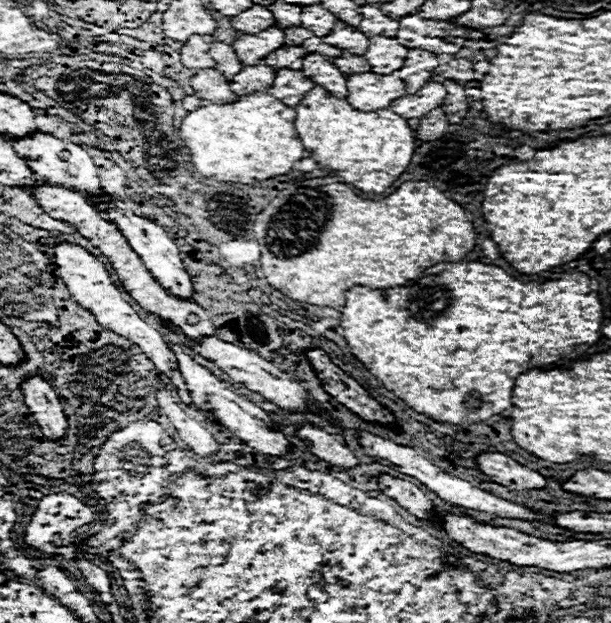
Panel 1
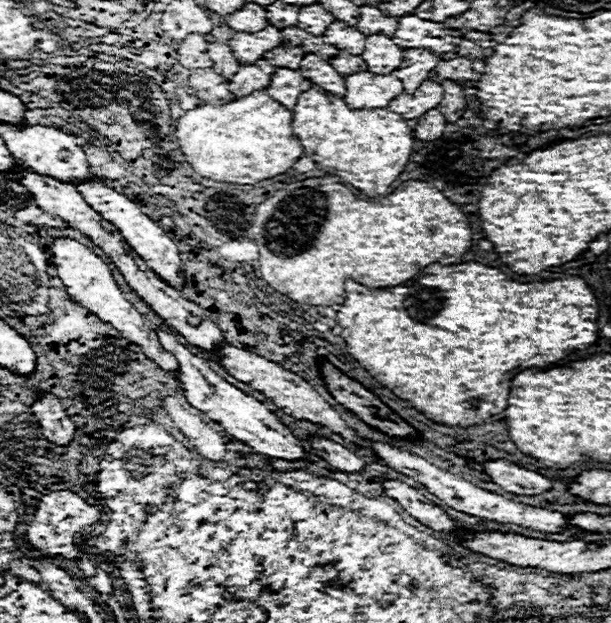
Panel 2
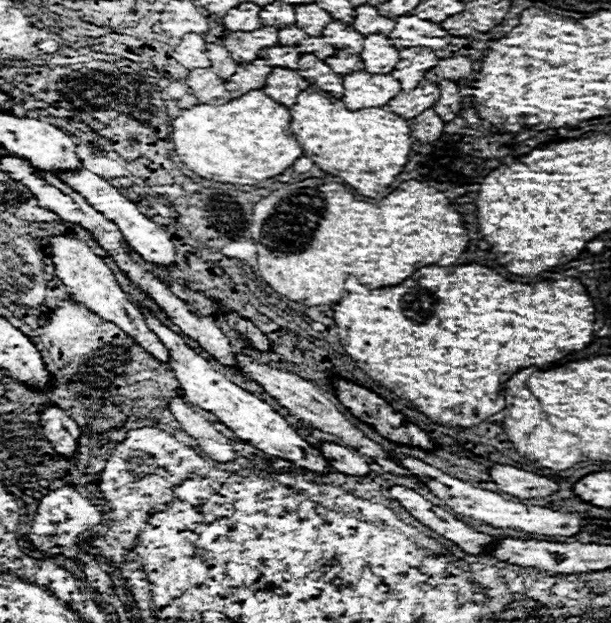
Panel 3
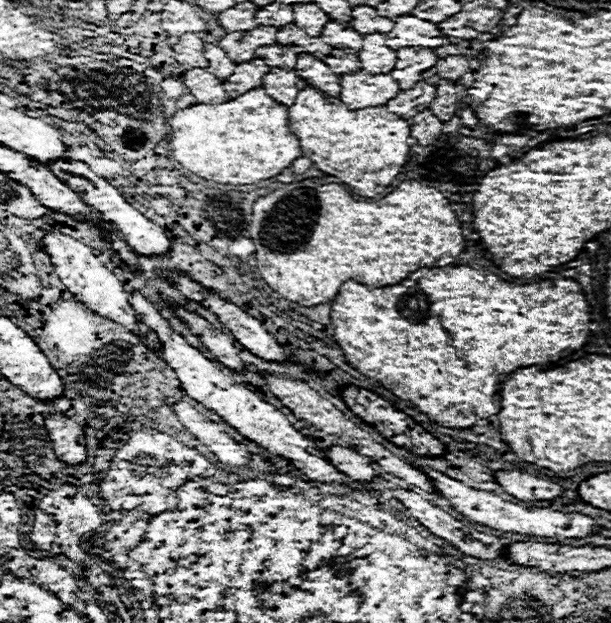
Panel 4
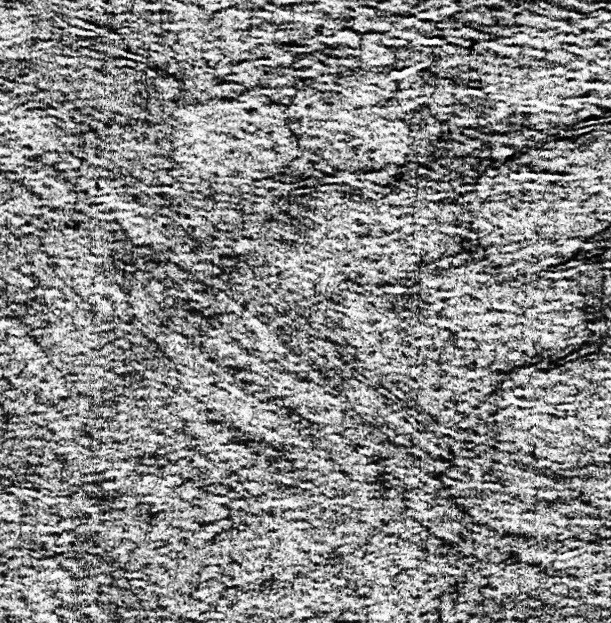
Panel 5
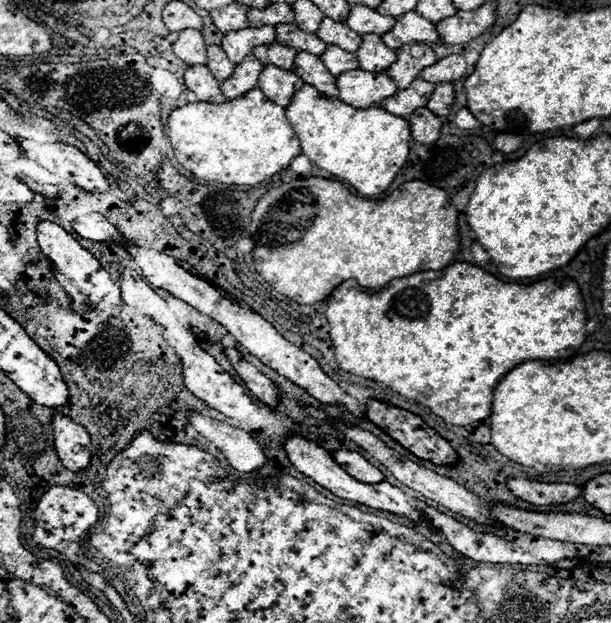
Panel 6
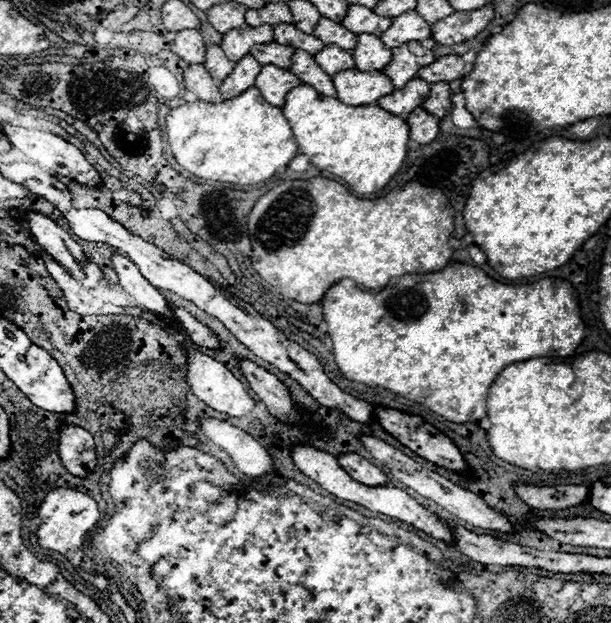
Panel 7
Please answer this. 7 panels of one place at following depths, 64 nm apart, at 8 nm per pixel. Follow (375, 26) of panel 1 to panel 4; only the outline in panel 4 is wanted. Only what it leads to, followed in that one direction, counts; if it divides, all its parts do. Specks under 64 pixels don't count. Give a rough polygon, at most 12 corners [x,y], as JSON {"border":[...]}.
{"border":[[354,6],[350,28],[364,34],[386,34],[394,22],[372,6]]}

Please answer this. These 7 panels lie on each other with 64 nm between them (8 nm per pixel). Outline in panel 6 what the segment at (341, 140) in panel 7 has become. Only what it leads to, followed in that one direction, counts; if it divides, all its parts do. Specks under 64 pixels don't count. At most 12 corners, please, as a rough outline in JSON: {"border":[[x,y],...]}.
{"border":[[304,84],[284,114],[316,168],[362,196],[406,164],[410,126]]}

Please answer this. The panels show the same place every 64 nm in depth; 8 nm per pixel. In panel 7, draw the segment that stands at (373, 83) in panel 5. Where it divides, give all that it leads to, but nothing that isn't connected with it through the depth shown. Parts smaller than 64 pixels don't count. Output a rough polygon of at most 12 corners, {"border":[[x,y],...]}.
{"border":[[343,70],[332,78],[336,98],[376,104],[394,90],[381,71]]}

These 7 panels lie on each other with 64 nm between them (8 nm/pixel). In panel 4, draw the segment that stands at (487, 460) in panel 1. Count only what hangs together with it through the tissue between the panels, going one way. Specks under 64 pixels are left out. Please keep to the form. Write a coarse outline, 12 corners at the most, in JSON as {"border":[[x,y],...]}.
{"border":[[518,470],[496,482],[518,500],[554,500],[560,484]]}

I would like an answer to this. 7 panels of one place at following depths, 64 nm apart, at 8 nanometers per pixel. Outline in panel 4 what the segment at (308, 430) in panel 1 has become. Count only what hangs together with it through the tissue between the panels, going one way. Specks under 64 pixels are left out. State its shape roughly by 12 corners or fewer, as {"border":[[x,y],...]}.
{"border":[[344,446],[328,448],[328,460],[356,482],[372,482],[372,460]]}

